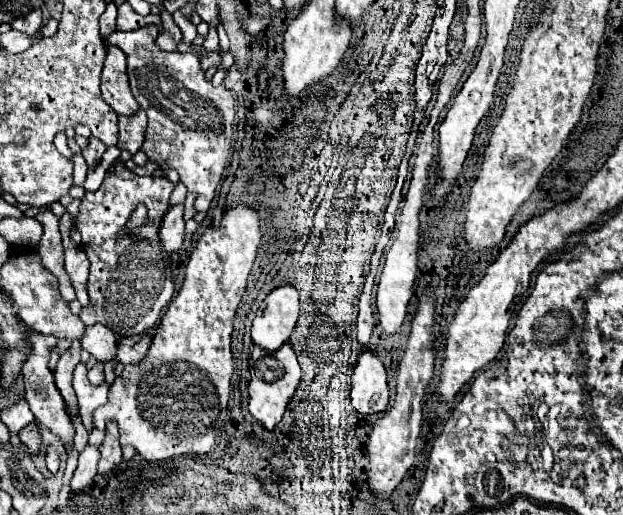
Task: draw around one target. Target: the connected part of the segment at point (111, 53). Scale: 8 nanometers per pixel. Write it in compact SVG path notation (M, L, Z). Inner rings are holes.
M108 47L102 71L102 99L116 111L116 115L134 115L136 109L140 109L130 91L126 55L118 47Z

